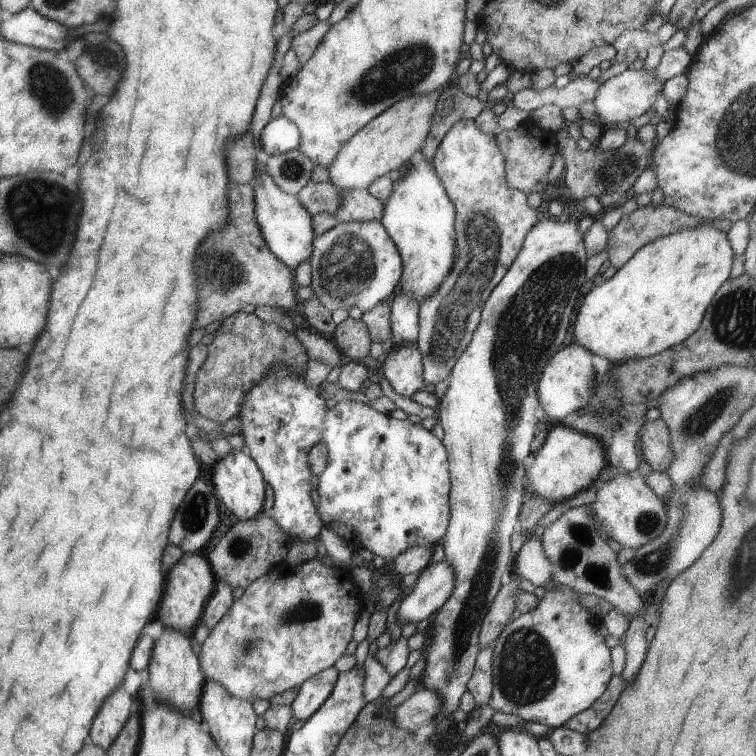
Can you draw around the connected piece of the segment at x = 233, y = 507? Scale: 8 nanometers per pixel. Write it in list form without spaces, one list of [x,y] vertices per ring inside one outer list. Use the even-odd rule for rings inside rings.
[[[232,449],[227,456],[215,462],[212,466],[212,484],[214,484],[215,495],[222,500],[222,504],[235,514],[240,521],[250,520],[260,515],[262,502],[266,496],[266,484],[262,480],[256,461],[248,452]]]

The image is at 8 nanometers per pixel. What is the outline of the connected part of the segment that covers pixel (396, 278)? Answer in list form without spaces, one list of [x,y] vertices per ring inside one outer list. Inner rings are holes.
[[[381,221],[338,223],[313,240],[311,288],[315,303],[329,311],[351,308],[369,311],[396,293],[404,275],[404,261],[396,242]]]

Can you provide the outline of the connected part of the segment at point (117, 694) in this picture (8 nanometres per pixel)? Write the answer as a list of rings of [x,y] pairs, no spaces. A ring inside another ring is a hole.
[[[124,686],[118,687],[110,696],[110,700],[102,704],[102,712],[98,712],[98,720],[94,720],[94,728],[90,732],[88,742],[107,751],[124,730],[133,706],[136,705],[132,704],[132,696],[124,690]]]

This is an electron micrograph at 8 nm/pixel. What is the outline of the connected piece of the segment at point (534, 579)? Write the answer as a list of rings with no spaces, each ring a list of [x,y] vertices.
[[[534,536],[522,545],[514,563],[514,575],[529,580],[537,586],[544,586],[551,580],[551,562],[546,558],[542,543]]]

